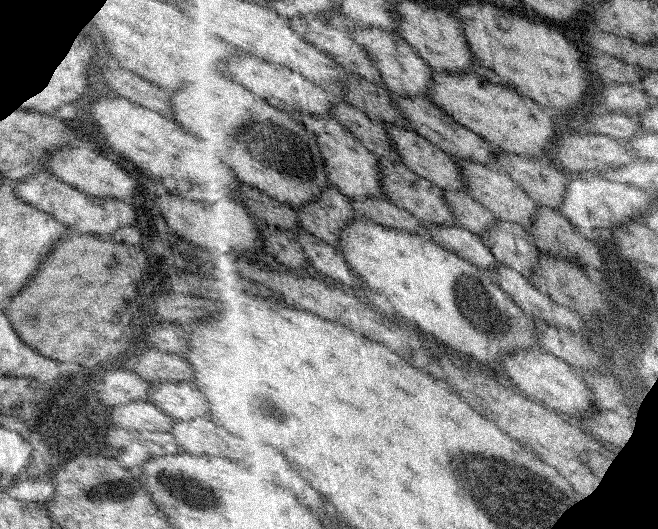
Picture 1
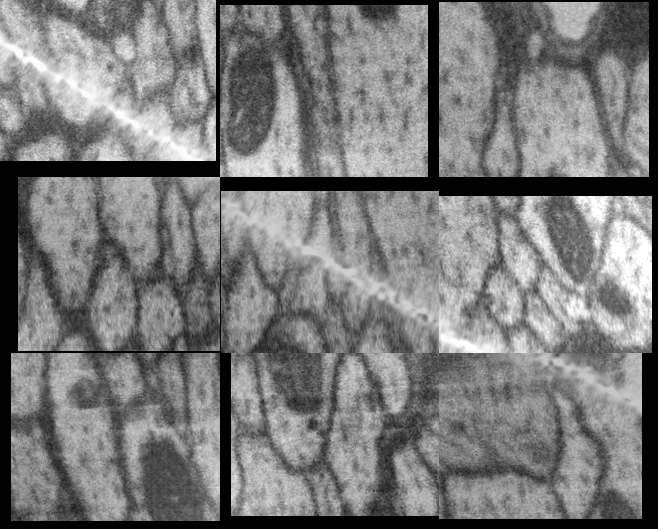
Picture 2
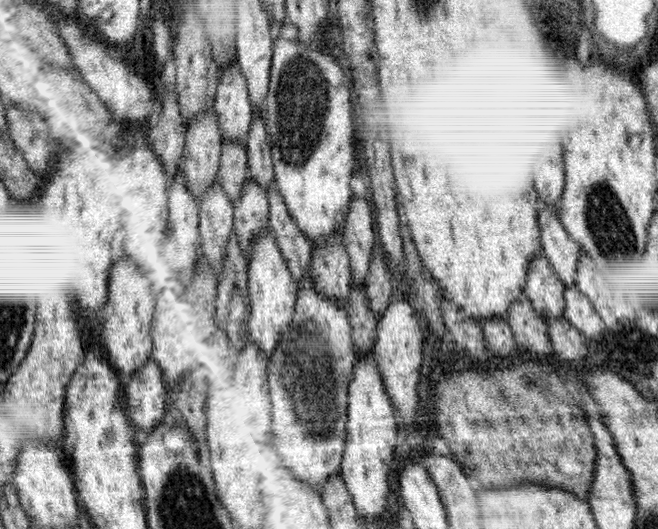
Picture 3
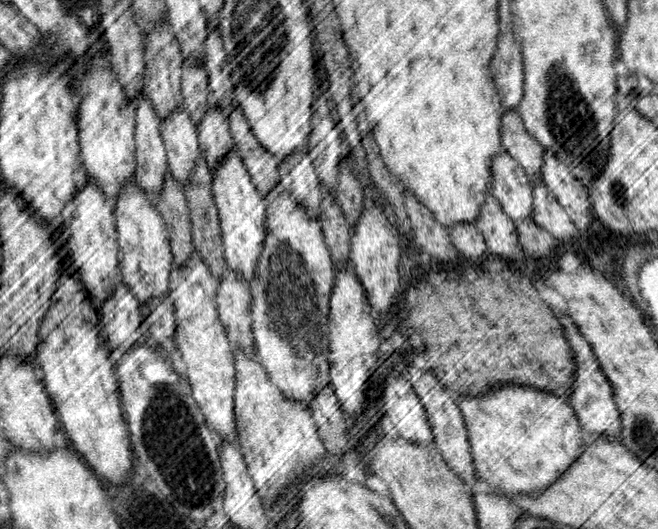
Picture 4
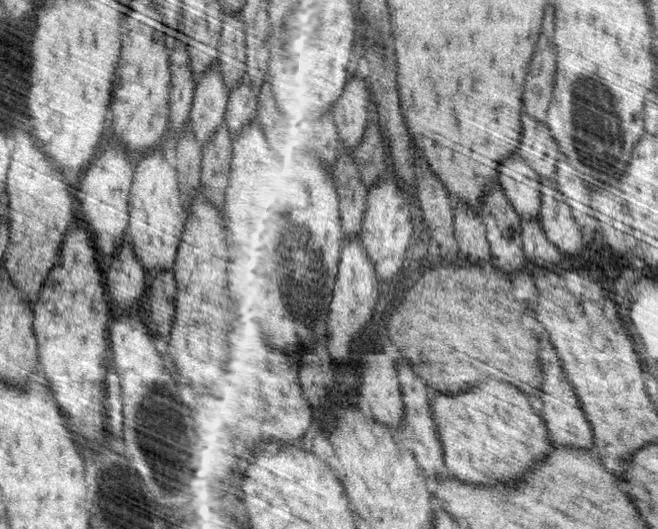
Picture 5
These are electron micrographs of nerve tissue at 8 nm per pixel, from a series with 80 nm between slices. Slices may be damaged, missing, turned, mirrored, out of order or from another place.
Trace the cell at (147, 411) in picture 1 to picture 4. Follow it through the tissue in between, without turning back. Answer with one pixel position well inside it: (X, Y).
(549, 214)

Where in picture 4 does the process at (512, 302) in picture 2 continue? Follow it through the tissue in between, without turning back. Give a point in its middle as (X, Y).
(512, 187)

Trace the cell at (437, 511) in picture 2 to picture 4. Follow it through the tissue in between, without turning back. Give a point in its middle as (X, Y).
(403, 405)

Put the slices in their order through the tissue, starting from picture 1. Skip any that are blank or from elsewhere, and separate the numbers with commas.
1, 2, 3, 4, 5

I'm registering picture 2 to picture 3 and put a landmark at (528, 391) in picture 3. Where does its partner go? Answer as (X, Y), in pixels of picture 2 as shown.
(483, 361)

